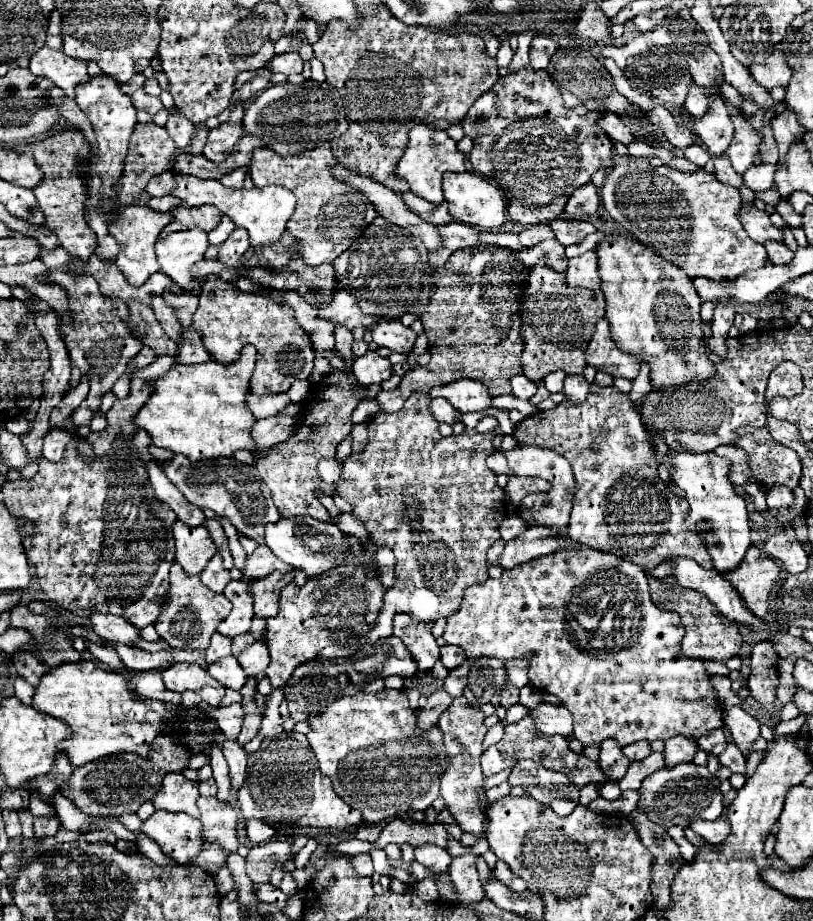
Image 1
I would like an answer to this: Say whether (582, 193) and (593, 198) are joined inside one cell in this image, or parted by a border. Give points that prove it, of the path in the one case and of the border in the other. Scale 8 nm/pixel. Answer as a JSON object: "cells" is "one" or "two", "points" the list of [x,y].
{"cells":"one","points":[[588,193]]}

